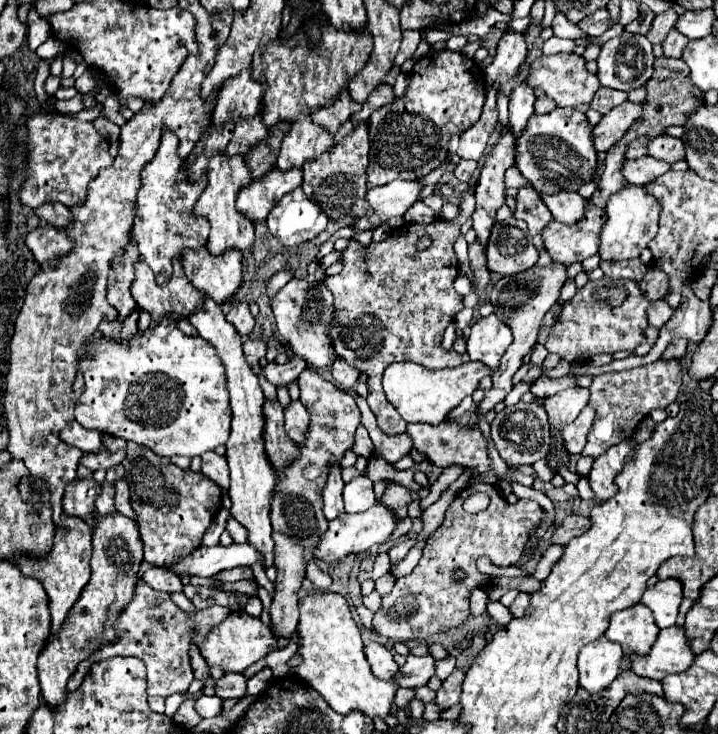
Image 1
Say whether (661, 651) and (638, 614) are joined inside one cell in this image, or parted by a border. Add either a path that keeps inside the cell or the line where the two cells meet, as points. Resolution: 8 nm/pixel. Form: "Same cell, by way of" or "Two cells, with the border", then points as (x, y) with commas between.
Two cells, with the border (626, 655), (633, 651), (639, 655), (646, 655), (652, 649), (661, 629)

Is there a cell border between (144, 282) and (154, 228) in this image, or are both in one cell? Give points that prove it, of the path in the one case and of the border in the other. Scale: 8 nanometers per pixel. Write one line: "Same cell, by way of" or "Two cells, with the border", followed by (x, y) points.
Two cells, with the border (140, 258), (145, 260), (148, 266), (155, 272), (157, 283), (164, 285), (170, 279), (173, 272), (173, 259), (181, 257)

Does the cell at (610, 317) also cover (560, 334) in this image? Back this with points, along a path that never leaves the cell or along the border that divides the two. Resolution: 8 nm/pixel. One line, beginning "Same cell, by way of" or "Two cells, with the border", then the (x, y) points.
Same cell, by way of (585, 325)

